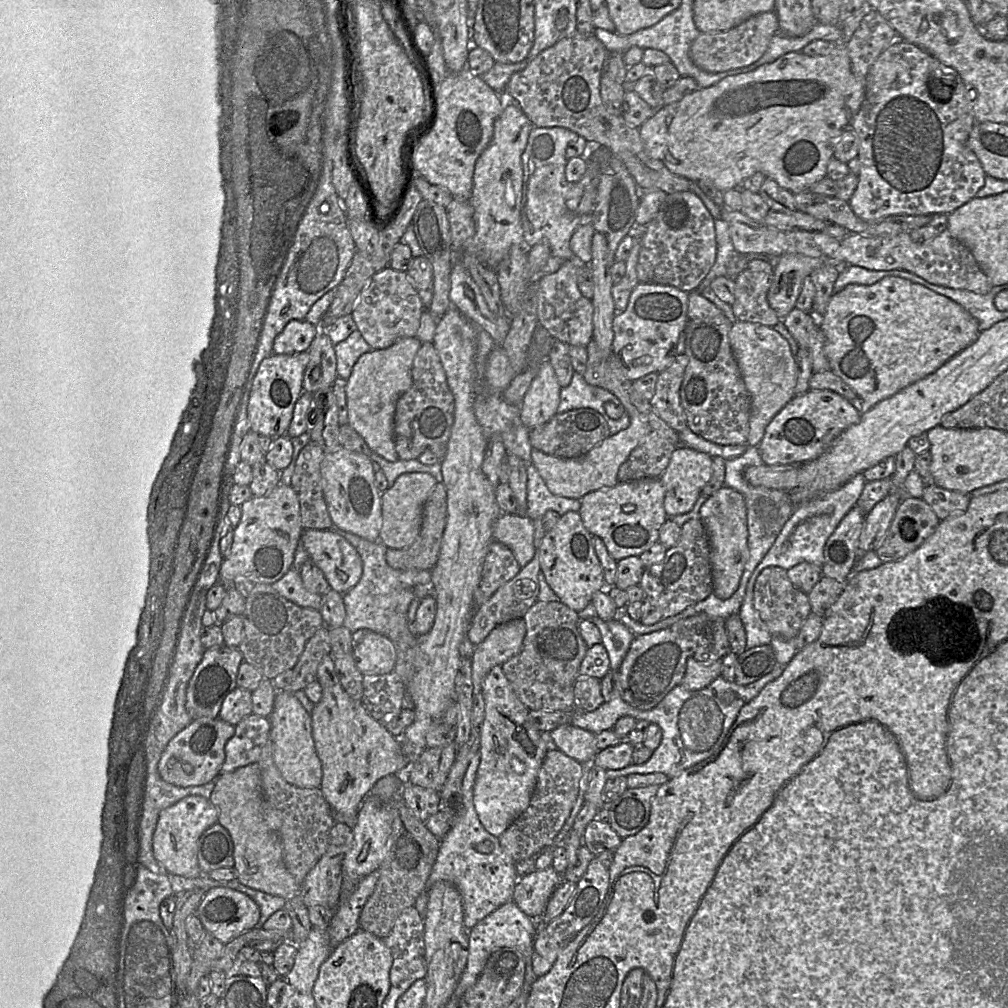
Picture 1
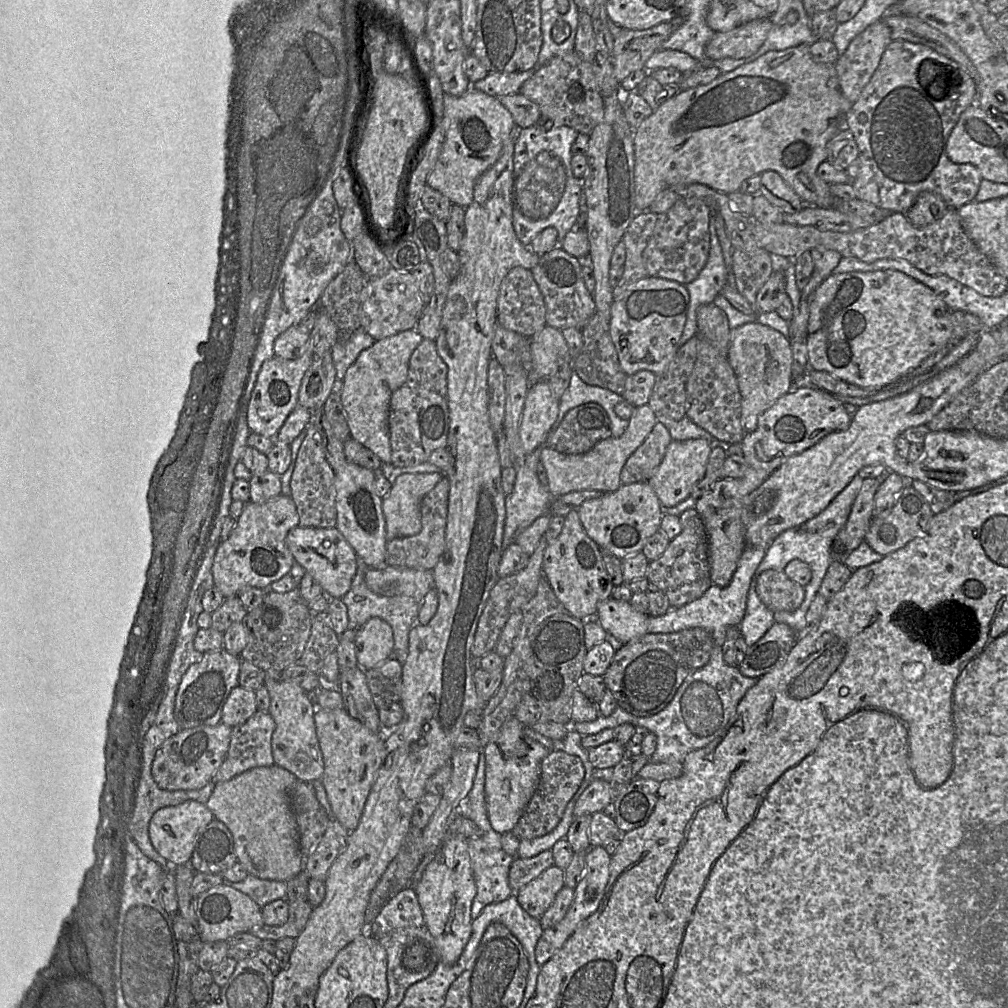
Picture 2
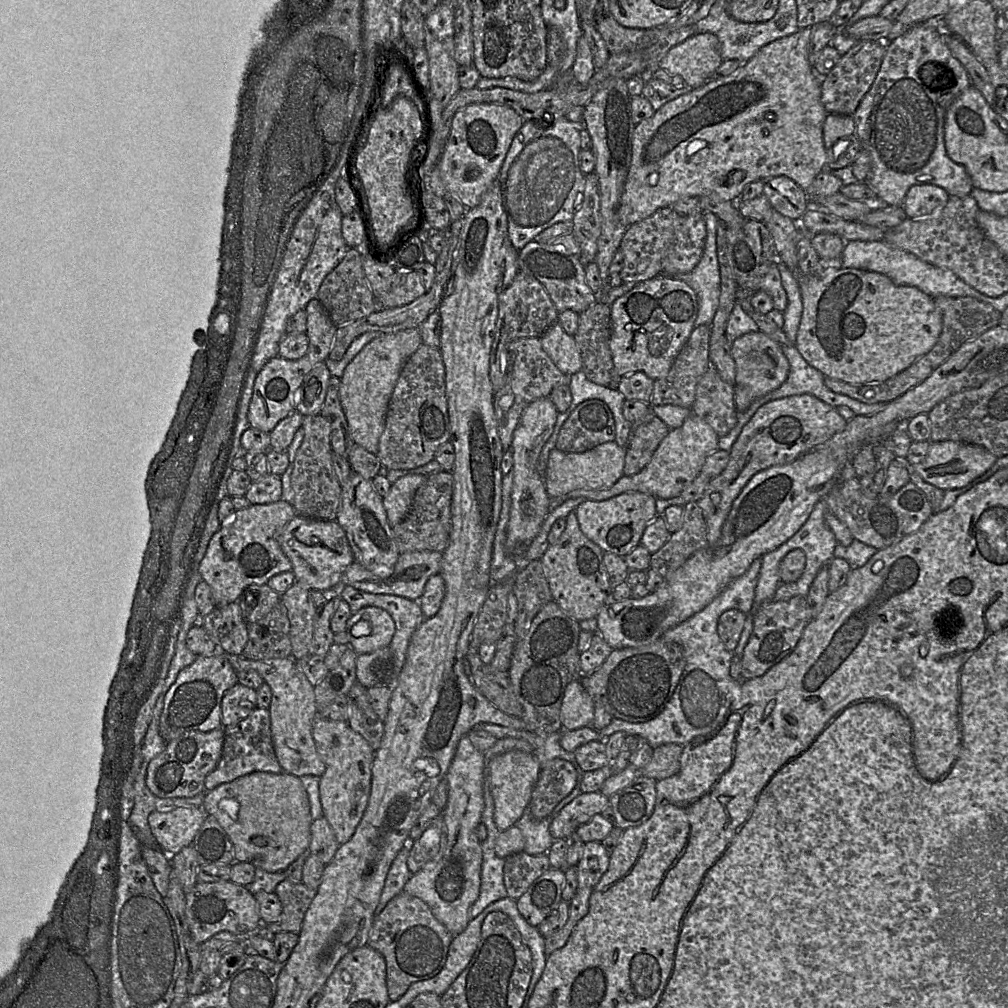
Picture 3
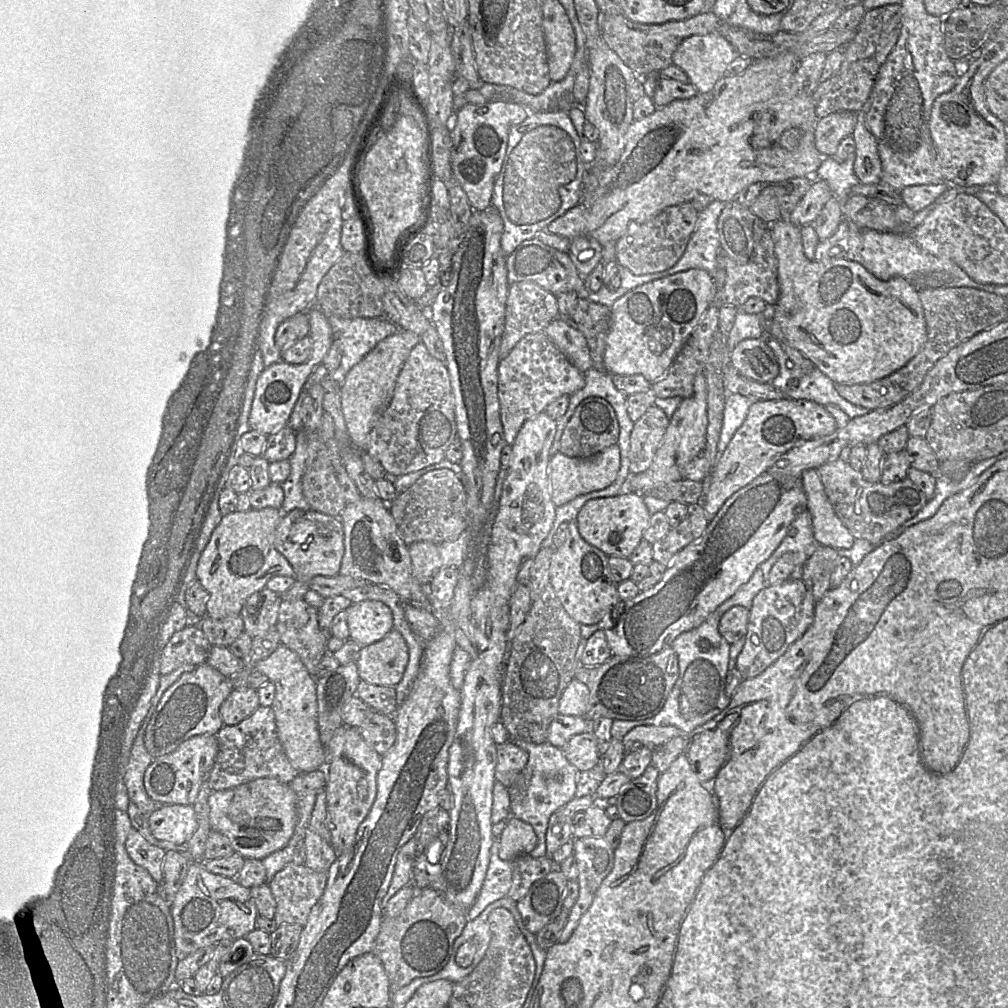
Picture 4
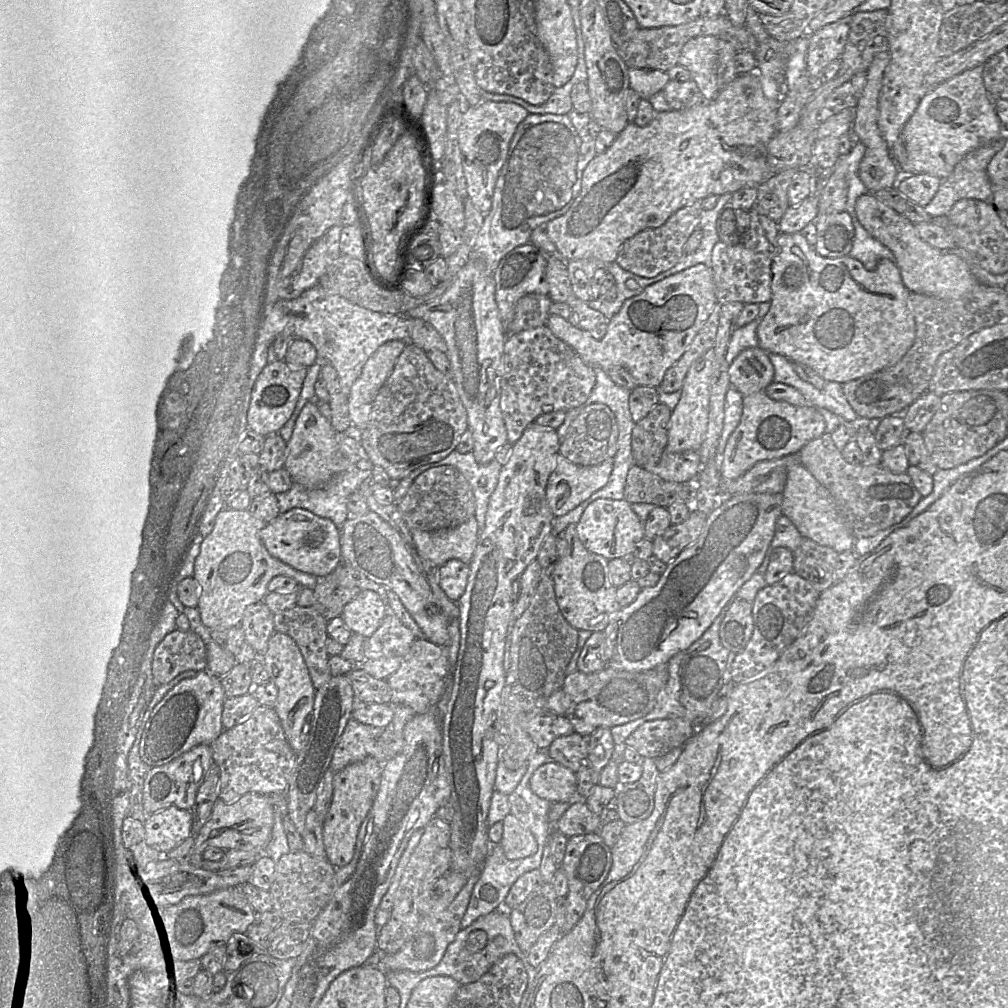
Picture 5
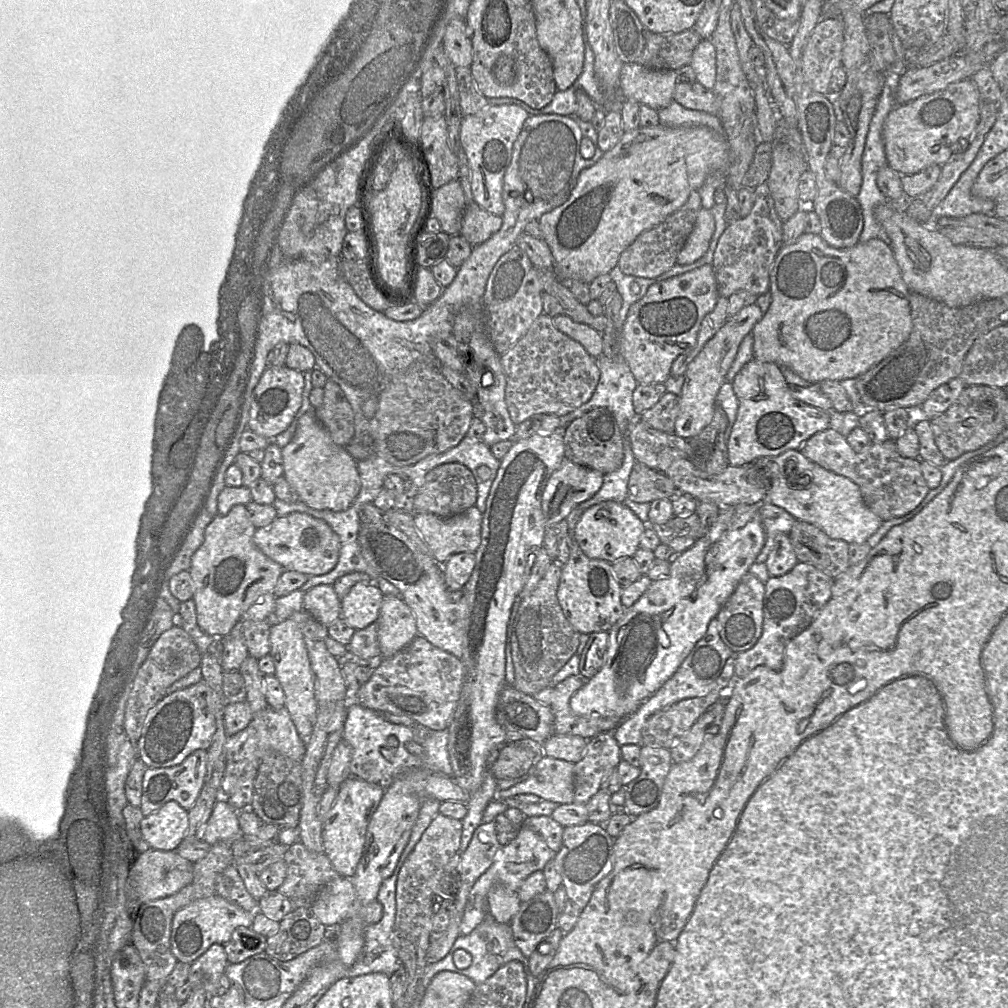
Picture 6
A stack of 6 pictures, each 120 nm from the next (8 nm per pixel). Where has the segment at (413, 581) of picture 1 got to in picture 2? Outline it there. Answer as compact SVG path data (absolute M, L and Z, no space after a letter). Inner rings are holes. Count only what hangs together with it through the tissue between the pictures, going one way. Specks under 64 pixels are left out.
M358 556L357 559L357 569L351 584L351 588L341 598L347 607L349 627L359 628L373 617L381 618L387 622L392 628L394 638L393 653L391 657L397 659L402 665L408 656L409 631L417 623L421 603L416 602L414 598L408 596L388 597L372 592L365 582L365 573L369 567Z

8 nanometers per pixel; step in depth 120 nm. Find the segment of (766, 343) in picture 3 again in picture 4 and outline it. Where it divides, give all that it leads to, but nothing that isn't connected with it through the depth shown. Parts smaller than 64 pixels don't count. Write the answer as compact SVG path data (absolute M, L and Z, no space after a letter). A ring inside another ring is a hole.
M763 338L745 339L730 351L731 365L744 377L771 383L779 374L779 364Z

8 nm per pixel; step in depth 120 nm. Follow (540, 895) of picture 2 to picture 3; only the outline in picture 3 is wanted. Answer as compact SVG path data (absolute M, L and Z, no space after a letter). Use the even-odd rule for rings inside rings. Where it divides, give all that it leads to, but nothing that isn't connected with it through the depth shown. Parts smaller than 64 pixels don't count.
M550 867L516 900L519 913L531 926L539 926L557 908L562 900L564 882L564 872Z

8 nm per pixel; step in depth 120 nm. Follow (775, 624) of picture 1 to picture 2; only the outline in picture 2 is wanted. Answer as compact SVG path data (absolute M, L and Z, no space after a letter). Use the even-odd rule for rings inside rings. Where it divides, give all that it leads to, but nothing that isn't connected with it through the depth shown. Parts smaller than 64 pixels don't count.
M765 570L756 583L756 592L761 602L772 612L794 611L805 597L805 588L792 581L784 571Z

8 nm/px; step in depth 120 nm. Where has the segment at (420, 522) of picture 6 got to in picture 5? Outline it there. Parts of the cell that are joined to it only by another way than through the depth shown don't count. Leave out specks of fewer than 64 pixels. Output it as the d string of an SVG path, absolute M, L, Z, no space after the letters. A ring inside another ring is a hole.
M475 516L464 523L434 531L413 530L413 542L421 558L440 567L450 559L469 564L479 539Z

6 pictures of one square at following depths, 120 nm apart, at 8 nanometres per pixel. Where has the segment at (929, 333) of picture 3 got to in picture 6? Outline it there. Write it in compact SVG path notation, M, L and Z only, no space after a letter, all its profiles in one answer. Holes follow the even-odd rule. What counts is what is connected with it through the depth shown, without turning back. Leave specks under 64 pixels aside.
M803 233L795 242L783 245L777 254L770 270L769 293L771 294L769 309L751 331L754 358L762 362L775 363L779 367L787 367L811 384L818 384L823 380L841 382L846 379L856 379L898 349L909 338L912 330L910 290L902 280L892 248L881 239L874 238L864 243L858 242L849 248L837 249L828 245L819 234Z

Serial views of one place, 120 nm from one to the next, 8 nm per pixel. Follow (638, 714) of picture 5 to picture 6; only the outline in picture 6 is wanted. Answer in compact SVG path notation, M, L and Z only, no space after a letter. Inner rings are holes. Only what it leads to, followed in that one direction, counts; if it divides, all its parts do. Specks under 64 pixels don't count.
M581 674L569 676L554 687L550 706L554 715L554 735L580 736L588 741L594 736L613 732L623 721L621 718L603 717L598 713L589 716L575 714L570 707L570 698L586 682Z

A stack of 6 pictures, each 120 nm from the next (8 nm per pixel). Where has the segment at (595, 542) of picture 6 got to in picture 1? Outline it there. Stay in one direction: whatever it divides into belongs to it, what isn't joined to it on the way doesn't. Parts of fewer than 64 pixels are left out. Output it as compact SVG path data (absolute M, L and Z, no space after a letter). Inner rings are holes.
M659 478L618 482L613 487L587 493L580 499L578 511L585 528L598 536L610 556L622 560L640 556L658 542L659 530L667 520L664 508L665 488Z

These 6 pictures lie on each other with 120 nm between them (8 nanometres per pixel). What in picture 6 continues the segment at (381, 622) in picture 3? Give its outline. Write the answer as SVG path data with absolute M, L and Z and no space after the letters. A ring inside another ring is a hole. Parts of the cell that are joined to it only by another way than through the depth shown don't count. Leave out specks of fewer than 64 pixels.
M356 583L341 600L341 618L354 630L376 622L384 595L374 583Z

